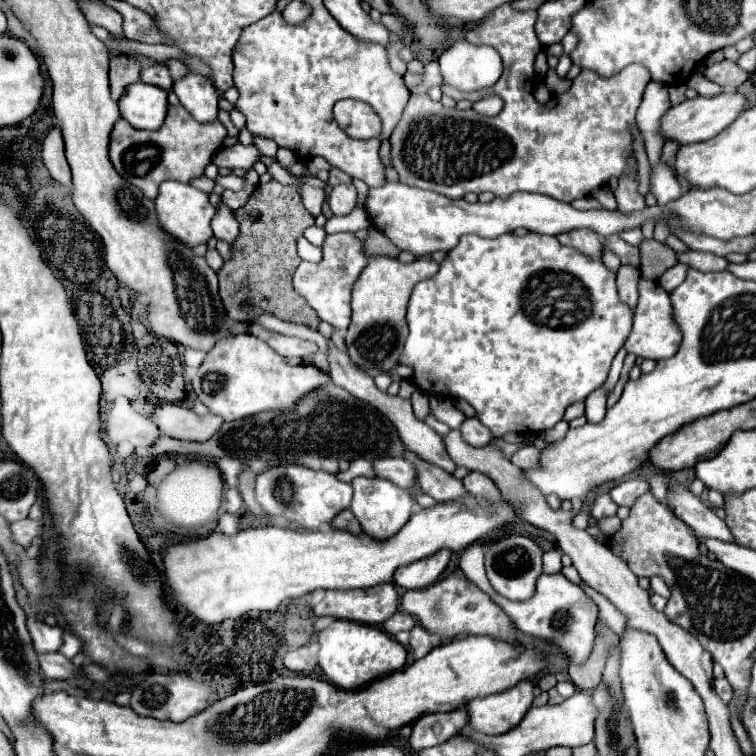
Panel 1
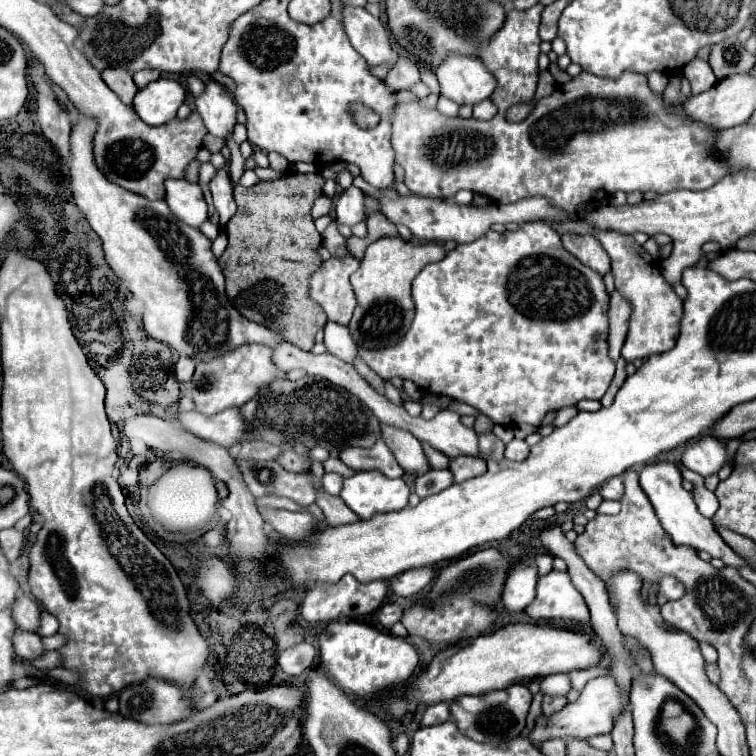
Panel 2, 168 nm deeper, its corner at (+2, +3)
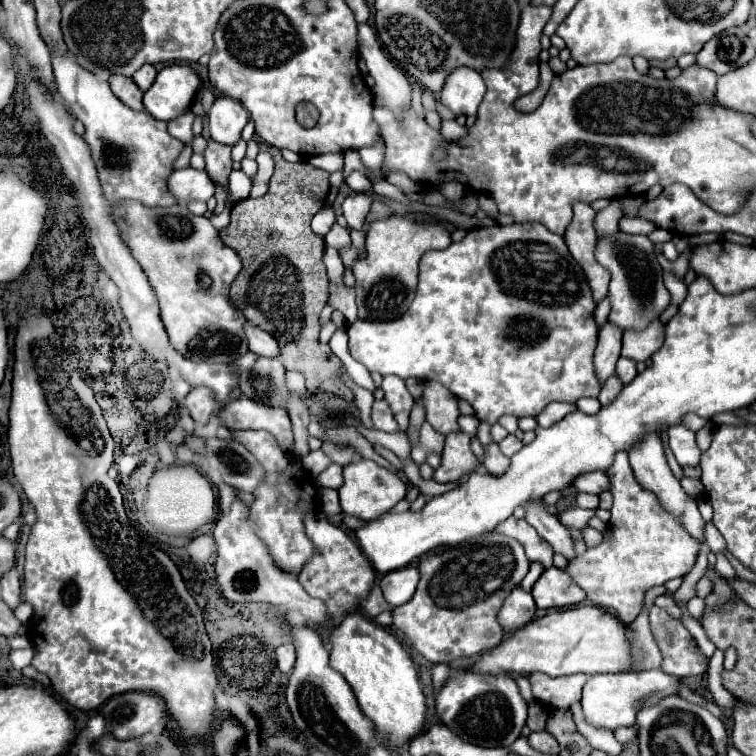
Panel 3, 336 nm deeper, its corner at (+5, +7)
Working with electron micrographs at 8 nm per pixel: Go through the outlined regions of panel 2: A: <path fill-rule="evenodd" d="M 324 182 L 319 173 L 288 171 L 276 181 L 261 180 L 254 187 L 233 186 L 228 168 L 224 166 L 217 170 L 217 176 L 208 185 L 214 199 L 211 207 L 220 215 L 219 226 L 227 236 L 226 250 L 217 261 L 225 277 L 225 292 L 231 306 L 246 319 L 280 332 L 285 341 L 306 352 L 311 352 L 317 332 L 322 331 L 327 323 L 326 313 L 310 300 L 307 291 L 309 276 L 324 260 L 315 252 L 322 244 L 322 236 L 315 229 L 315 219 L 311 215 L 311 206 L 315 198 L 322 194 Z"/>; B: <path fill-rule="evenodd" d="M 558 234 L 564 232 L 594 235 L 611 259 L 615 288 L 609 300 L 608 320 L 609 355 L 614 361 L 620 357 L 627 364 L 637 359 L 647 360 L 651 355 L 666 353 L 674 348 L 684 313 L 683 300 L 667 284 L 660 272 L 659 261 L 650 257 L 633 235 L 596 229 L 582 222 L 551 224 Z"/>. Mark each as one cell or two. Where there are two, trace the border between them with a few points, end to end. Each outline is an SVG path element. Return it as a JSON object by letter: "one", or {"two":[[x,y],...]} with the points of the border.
{"A":{"two":[[233,186],[232,197],[236,210],[227,221],[225,229]]},"B":{"two":[[615,288],[631,304],[631,315],[628,321],[627,332],[620,350],[621,356]]}}

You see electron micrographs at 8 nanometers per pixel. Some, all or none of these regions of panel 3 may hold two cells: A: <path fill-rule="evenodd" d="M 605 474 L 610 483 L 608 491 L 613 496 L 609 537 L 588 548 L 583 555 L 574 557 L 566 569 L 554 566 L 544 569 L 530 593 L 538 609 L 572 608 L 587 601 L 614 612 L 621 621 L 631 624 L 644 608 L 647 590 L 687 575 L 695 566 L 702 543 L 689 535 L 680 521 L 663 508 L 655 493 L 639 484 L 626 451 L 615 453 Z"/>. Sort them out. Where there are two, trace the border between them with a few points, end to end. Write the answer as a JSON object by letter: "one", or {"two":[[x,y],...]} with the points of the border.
{"A":{"two":[[563,570],[582,590],[586,600]]}}

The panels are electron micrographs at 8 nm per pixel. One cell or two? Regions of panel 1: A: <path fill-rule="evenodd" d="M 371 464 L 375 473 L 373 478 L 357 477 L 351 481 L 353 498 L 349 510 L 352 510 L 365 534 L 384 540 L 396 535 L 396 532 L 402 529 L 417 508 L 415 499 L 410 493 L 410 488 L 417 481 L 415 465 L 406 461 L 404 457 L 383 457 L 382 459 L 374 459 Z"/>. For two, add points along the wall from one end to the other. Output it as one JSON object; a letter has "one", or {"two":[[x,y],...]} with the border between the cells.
{"A":{"two":[[375,475],[384,477],[398,486],[409,490]]}}

